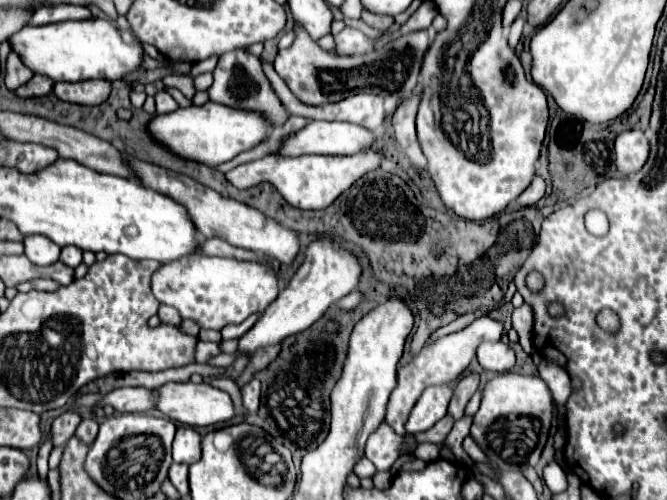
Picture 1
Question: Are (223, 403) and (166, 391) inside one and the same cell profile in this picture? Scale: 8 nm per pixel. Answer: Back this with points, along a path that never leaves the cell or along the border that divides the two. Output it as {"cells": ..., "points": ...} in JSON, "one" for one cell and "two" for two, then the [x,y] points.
{"cells":"one","points":[[191,401]]}

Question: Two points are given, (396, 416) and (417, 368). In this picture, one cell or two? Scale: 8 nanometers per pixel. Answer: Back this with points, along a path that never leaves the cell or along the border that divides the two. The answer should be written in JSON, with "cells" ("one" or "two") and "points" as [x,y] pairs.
{"cells":"one","points":[[393,412]]}

